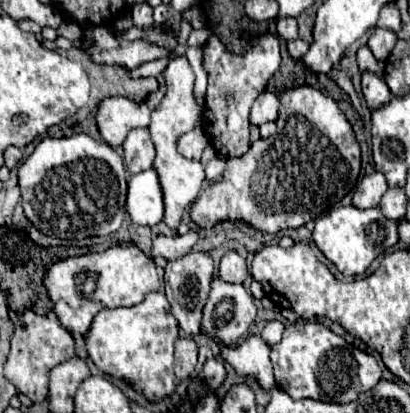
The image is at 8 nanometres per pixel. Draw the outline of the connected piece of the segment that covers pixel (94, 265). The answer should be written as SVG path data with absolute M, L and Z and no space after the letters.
M111 245L109 249L105 249L101 253L89 253L89 255L79 255L79 257L69 257L65 261L59 261L47 271L45 287L49 291L51 301L55 303L55 313L59 317L61 325L65 329L77 331L81 335L85 335L89 331L89 325L99 309L103 309L103 307L133 307L137 303L141 303L147 293L161 289L153 259L147 257L135 245Z

